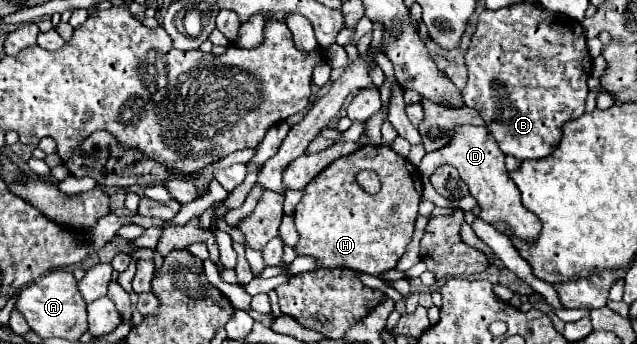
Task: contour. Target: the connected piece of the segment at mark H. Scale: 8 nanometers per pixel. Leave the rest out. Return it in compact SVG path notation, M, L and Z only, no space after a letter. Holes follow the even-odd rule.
M361 146L353 154L331 162L303 190L303 198L293 214L297 232L301 236L301 242L295 246L295 250L297 254L309 254L317 258L317 262L323 268L349 268L349 270L359 270L365 274L379 276L381 272L395 268L407 244L411 242L421 196L423 196L423 182L417 166L401 158L391 146ZM361 170L373 170L379 174L381 190L377 194L369 194L357 184L355 176Z

